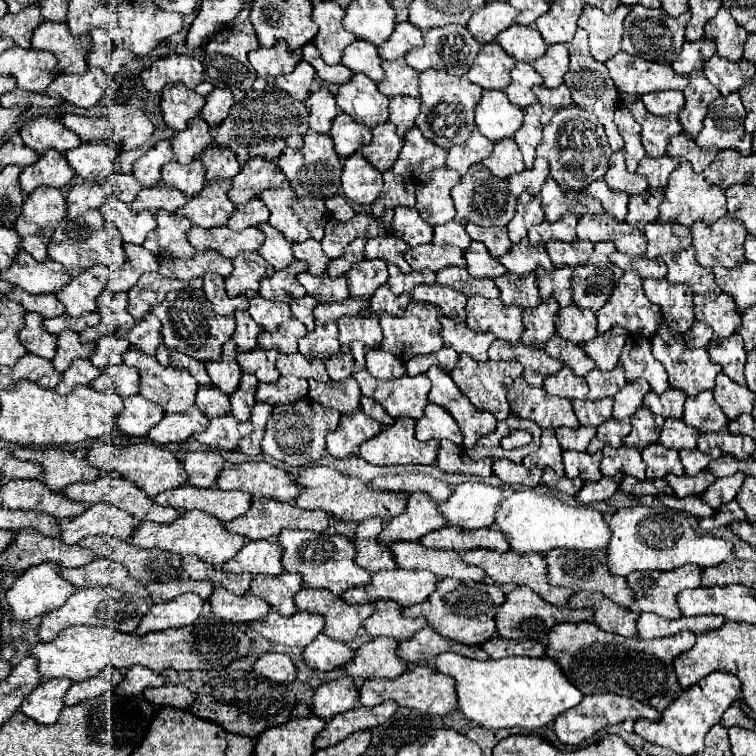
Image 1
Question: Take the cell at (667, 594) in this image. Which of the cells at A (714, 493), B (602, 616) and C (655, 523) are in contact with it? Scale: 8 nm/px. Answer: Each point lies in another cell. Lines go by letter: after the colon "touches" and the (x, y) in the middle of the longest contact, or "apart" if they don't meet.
A: apart
B: touches (634, 612)
C: touches (666, 570)

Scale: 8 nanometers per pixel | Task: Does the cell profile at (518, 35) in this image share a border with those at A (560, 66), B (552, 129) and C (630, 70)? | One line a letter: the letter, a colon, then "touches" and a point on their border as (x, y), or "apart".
A: touches (541, 56)
B: apart
C: apart

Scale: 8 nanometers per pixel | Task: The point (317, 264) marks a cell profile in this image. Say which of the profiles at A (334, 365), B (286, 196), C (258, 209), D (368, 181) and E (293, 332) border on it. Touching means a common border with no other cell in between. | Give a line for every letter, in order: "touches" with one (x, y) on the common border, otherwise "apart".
A: apart
B: touches (307, 240)
C: apart
D: apart
E: apart

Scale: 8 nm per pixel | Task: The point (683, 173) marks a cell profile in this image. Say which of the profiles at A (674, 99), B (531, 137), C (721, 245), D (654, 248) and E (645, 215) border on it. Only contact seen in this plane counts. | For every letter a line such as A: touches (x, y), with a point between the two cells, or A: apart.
A: apart
B: apart
C: touches (708, 223)
D: touches (673, 223)
E: touches (660, 205)

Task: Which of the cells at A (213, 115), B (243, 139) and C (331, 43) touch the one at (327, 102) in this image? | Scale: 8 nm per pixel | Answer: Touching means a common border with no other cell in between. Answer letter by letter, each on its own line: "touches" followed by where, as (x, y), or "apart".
A: apart
B: touches (307, 115)
C: apart

